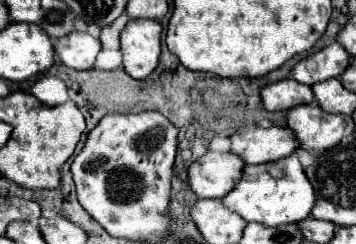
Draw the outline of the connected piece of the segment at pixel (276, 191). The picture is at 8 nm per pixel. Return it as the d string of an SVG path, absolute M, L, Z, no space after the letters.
M297 155L287 157L285 161L273 161L273 165L247 165L243 179L235 189L223 197L223 203L229 205L245 221L257 221L269 227L303 221L309 217L315 207L315 189L305 175Z

